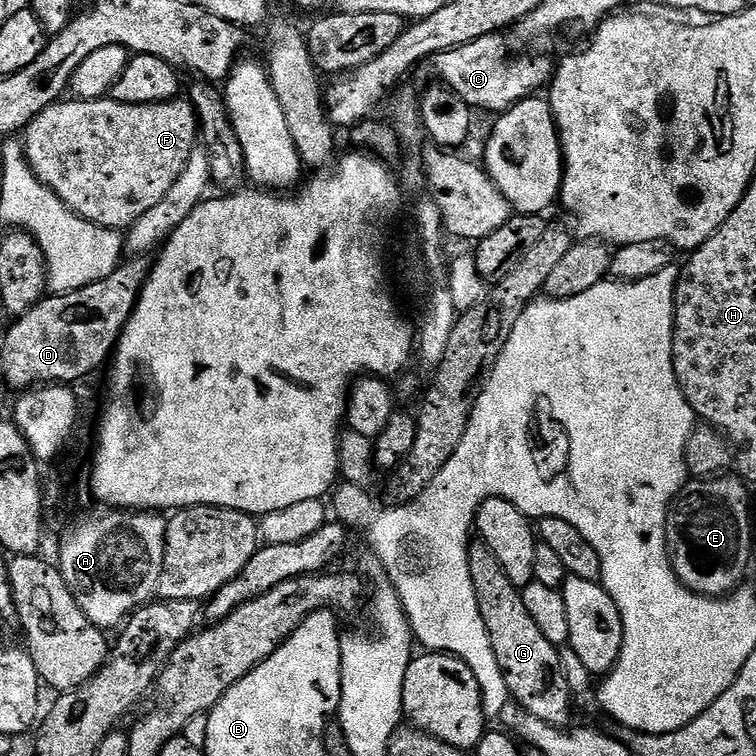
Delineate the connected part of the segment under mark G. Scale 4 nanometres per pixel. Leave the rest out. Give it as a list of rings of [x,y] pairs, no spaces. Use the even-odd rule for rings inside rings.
[[[472,542],[468,546],[468,567],[466,571],[474,582],[474,590],[478,598],[478,610],[482,614],[482,622],[486,622],[486,634],[490,634],[490,646],[494,646],[494,658],[498,658],[498,666],[506,678],[508,695],[513,701],[516,700],[525,708],[524,712],[529,716],[538,718],[544,724],[554,724],[557,726],[567,725],[571,718],[573,689],[568,687],[566,674],[562,670],[560,661],[560,648],[551,644],[538,630],[538,625],[534,623],[534,618],[530,618],[530,613],[526,611],[524,593],[521,589],[506,578],[506,570],[502,570],[502,562],[494,558],[494,554],[483,542]]]

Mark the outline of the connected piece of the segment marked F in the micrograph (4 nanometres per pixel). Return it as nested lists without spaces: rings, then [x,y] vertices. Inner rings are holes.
[[[64,98],[51,104],[22,133],[24,159],[34,175],[74,214],[103,228],[126,230],[146,210],[158,206],[174,186],[198,140],[198,121],[191,99],[177,98],[164,104],[123,104],[111,98]]]

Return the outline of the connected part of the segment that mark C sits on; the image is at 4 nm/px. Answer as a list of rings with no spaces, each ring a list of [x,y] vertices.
[[[503,35],[483,36],[474,42],[466,42],[466,46],[458,46],[454,50],[446,50],[442,54],[431,57],[432,72],[437,76],[439,83],[447,87],[448,91],[458,94],[462,102],[466,102],[473,108],[491,114],[508,112],[520,100],[531,100],[537,94],[543,93],[551,85],[554,75],[554,60],[546,54],[520,54],[516,57],[508,56],[509,45]]]

